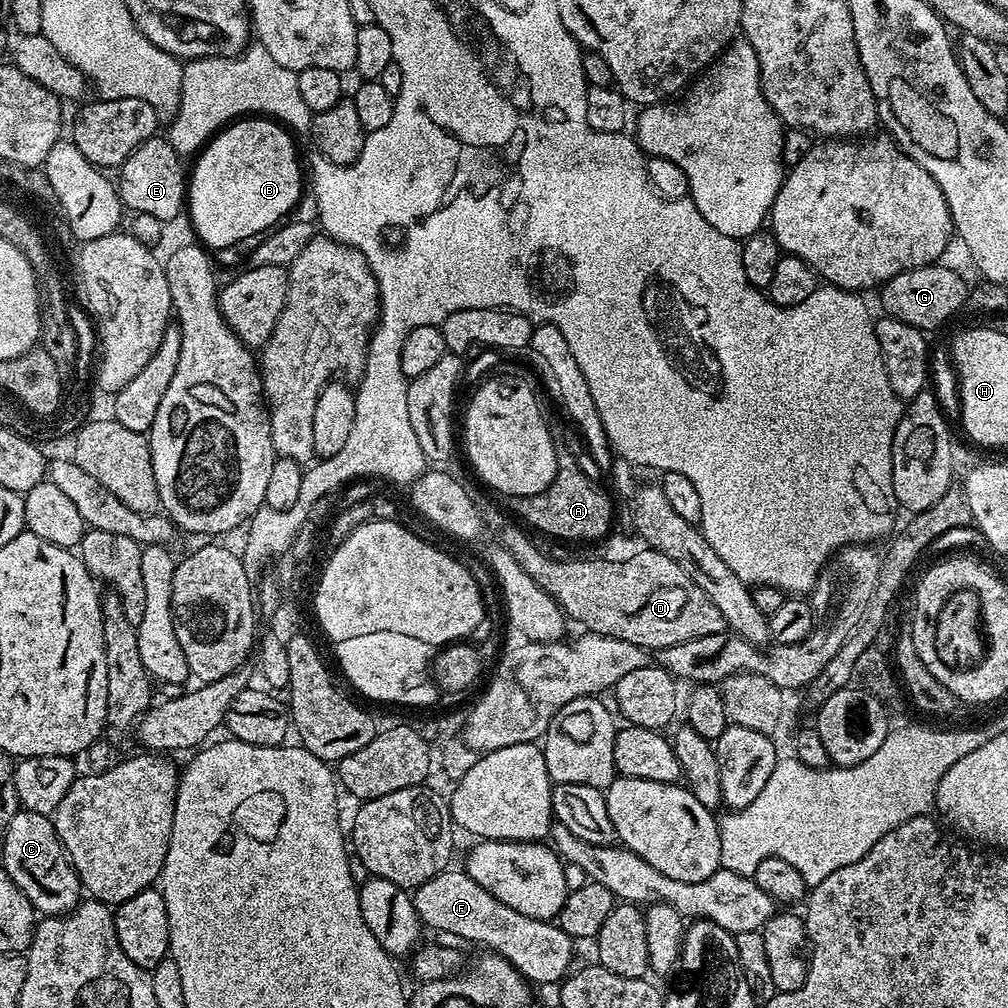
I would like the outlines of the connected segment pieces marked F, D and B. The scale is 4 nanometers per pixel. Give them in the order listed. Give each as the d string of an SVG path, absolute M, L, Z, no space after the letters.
M452 871L439 872L434 878L422 882L411 893L414 910L425 929L433 928L434 931L445 932L448 936L461 936L462 939L469 940L472 944L481 944L484 950L500 956L506 962L514 965L525 980L533 985L537 984L536 986L557 985L565 976L569 975L570 969L573 967L572 947L574 947L574 941L572 937L562 931L559 923L538 918L526 918L526 914L518 914L518 910L510 910L510 906L506 906L506 902L498 902L498 898L494 898L494 894L482 890L482 886L478 886L478 882L474 882L474 878L470 878L467 871Z
M539 547L528 548L528 564L522 566L550 598L563 610L569 621L577 620L581 629L600 636L622 638L649 650L678 646L690 638L725 631L718 606L694 586L690 574L666 558L666 554L646 547L626 562L595 560L547 560Z
M240 118L221 128L204 144L186 184L186 212L201 245L212 250L231 246L242 238L275 229L288 216L287 212L300 200L300 168L302 172L302 160L296 157L292 138L293 133L274 119Z

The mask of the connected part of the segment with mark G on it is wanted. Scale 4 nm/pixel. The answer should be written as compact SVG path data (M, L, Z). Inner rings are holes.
M943 263L927 264L921 268L905 268L879 289L880 304L889 316L898 318L921 330L944 324L960 307L965 307L969 289L964 280L952 268L943 268Z

